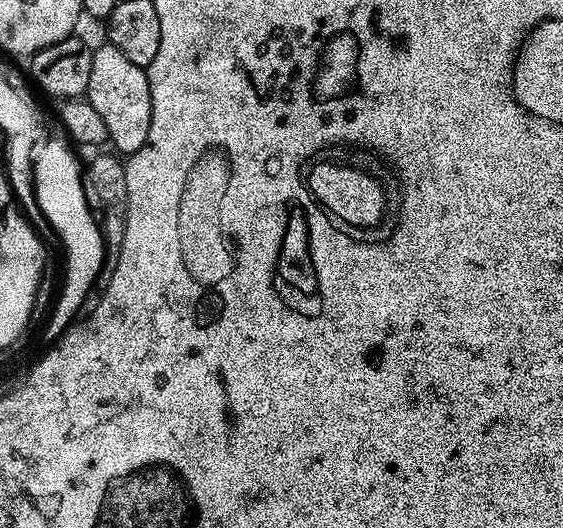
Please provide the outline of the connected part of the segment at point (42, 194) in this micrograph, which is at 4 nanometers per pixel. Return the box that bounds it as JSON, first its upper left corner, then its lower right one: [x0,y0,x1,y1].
[33,138,103,340]

